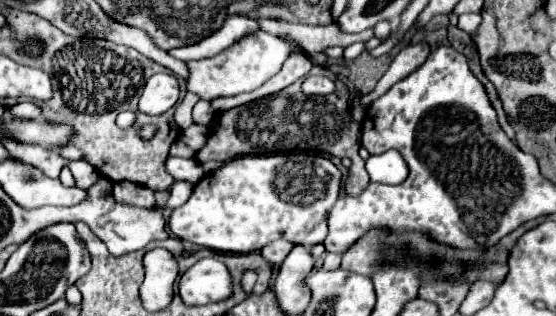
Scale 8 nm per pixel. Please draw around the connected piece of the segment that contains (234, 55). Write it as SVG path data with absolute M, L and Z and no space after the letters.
M256 32L240 42L236 42L232 48L220 52L214 58L190 62L190 78L188 78L188 92L198 94L202 100L214 100L218 96L236 96L242 92L252 92L260 88L268 78L272 78L280 66L286 62L288 56L292 56L298 48L294 44L288 44L282 38L276 38L266 32Z

